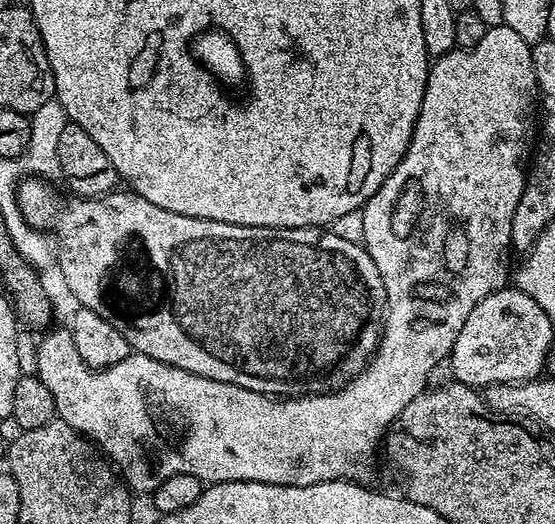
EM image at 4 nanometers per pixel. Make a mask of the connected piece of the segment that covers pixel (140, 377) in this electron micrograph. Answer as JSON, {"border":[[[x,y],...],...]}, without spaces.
{"border":[[[504,24],[492,25],[485,31],[485,36],[481,38],[481,43],[477,43],[477,47],[472,49],[456,47],[447,52],[444,57],[436,57],[430,62],[427,70],[425,99],[421,99],[421,111],[407,153],[401,159],[401,163],[397,163],[397,167],[385,179],[383,186],[369,198],[361,210],[365,219],[365,235],[361,244],[373,259],[373,263],[377,265],[377,271],[381,275],[381,283],[384,287],[386,304],[383,315],[383,332],[379,338],[379,345],[375,348],[375,356],[359,372],[359,376],[354,377],[342,389],[337,389],[333,393],[312,393],[306,397],[272,399],[268,394],[249,391],[245,387],[237,387],[233,383],[221,383],[217,379],[205,379],[201,375],[181,371],[169,363],[149,359],[149,355],[134,351],[113,367],[91,369],[83,362],[81,355],[77,355],[77,347],[71,338],[70,328],[52,328],[42,334],[43,342],[40,343],[39,354],[35,357],[34,372],[41,379],[41,383],[45,383],[45,387],[49,387],[49,392],[53,394],[58,420],[69,423],[69,427],[73,427],[88,441],[98,446],[102,456],[117,470],[123,484],[136,494],[138,494],[137,492],[144,493],[144,495],[154,493],[155,488],[161,483],[165,483],[165,479],[169,479],[169,475],[174,473],[197,475],[197,479],[201,479],[207,485],[216,485],[226,481],[256,481],[270,485],[309,487],[317,483],[344,479],[356,483],[370,482],[371,472],[375,469],[375,452],[378,449],[380,452],[381,442],[386,438],[392,423],[401,415],[401,411],[405,411],[405,407],[409,403],[413,403],[413,399],[417,399],[417,395],[421,395],[427,389],[429,367],[434,367],[436,363],[450,358],[453,343],[457,343],[457,335],[461,335],[461,327],[465,324],[465,319],[469,319],[469,311],[473,311],[473,307],[477,307],[477,303],[488,297],[490,293],[508,288],[507,253],[509,254],[511,249],[513,211],[517,211],[517,203],[521,203],[525,180],[525,158],[529,153],[527,120],[530,119],[531,112],[536,112],[536,109],[537,75],[533,71],[531,45],[525,39],[521,39],[521,35],[517,35],[517,31],[513,31],[513,27]]]}

